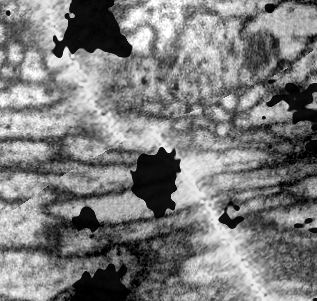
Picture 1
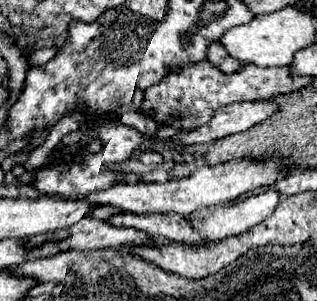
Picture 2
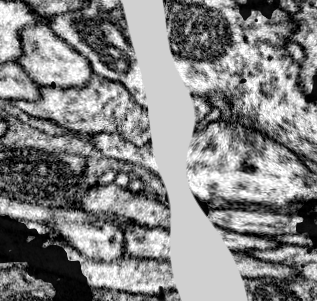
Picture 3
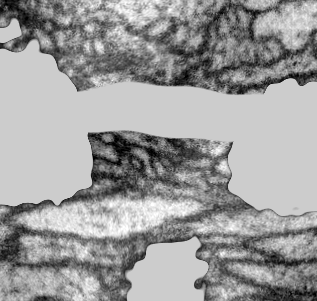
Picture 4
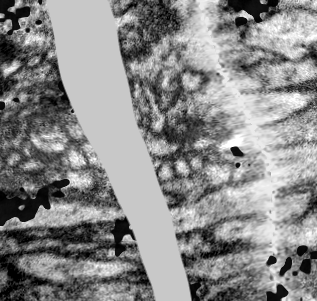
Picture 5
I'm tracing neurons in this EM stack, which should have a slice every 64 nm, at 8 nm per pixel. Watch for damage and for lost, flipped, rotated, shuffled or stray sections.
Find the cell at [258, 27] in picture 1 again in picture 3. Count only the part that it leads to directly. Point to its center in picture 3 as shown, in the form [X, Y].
[49, 61]

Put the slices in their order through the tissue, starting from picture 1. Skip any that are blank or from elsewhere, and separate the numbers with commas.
1, 4, 5, 2, 3

